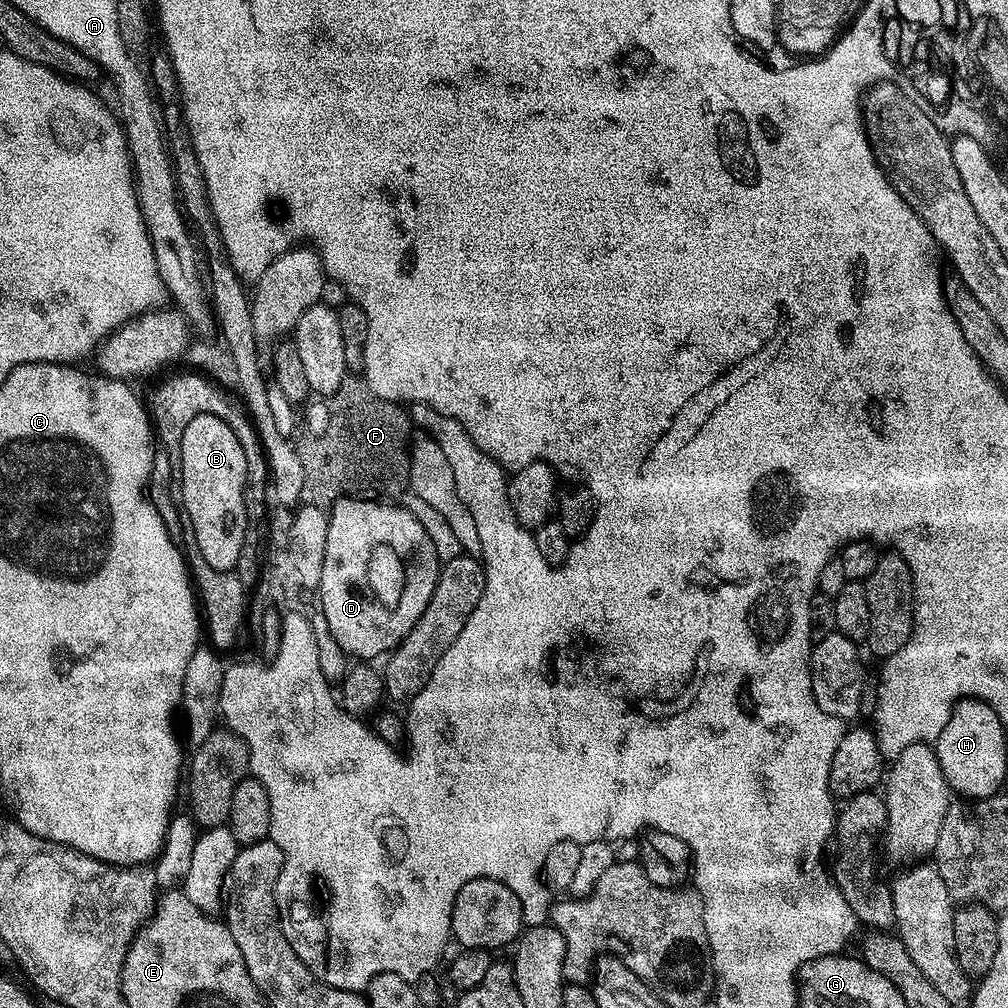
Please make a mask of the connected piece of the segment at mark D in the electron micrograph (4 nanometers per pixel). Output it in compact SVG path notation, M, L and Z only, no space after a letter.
M396 503L392 509L374 508L374 507L358 507L348 504L339 509L333 515L333 527L329 532L329 547L326 554L326 562L322 564L322 582L318 589L320 595L319 611L323 612L326 622L330 626L330 634L334 634L334 642L338 642L338 646L349 657L355 658L360 662L375 661L375 656L383 657L385 654L391 653L393 648L397 648L406 638L406 634L410 634L410 630L414 630L414 626L418 622L418 618L422 618L422 610L426 610L426 606L430 602L430 598L436 589L436 583L440 577L442 567L442 556L439 556L438 545L430 540L430 537L423 530L422 523L418 522L418 518Z

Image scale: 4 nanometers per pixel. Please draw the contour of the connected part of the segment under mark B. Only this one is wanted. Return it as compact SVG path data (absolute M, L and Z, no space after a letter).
M200 416L200 420L192 421L188 432L184 432L184 497L188 500L186 516L191 518L195 534L200 538L200 545L209 564L216 568L226 568L236 560L240 549L241 537L250 534L250 521L244 516L244 504L238 504L240 497L240 480L244 480L244 456L240 456L240 444L236 444L236 436L220 424L220 420L212 420L212 416Z

